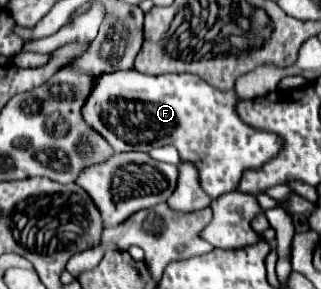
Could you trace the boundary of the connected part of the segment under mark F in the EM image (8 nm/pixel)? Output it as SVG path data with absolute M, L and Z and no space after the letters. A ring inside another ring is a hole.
M121 69L95 77L93 91L87 97L81 115L87 127L93 127L93 131L97 131L115 151L151 151L155 147L175 145L183 161L195 163L199 167L201 187L205 189L205 193L211 199L217 199L223 193L237 189L245 169L261 167L281 149L281 139L277 139L277 135L257 131L245 125L235 113L235 103L237 103L235 91L223 93L219 89L213 89L197 75L169 73L169 75L153 77L139 73L135 69L125 69L125 71Z

